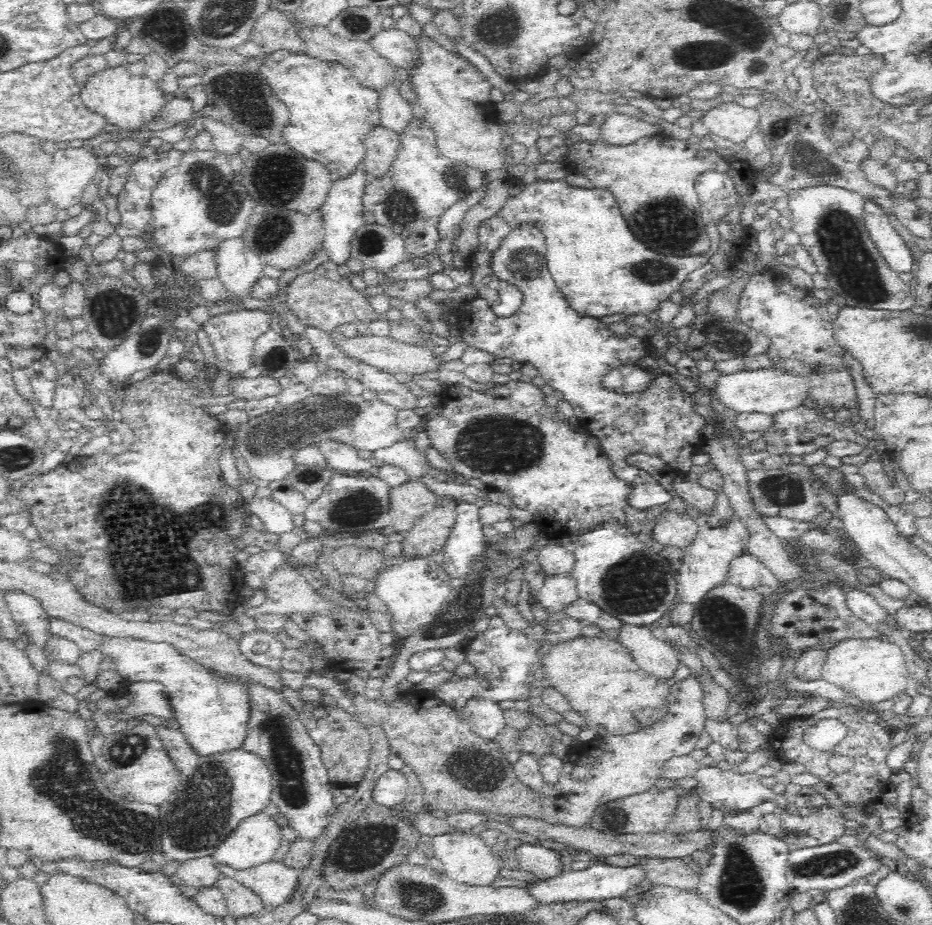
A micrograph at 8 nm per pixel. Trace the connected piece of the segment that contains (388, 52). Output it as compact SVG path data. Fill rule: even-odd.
M395 28L384 29L369 42L391 65L415 70L423 64L418 41L405 31Z

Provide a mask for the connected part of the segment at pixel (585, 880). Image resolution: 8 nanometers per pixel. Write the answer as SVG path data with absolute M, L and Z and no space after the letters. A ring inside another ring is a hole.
M593 860L589 867L578 871L562 872L560 875L548 879L532 881L525 888L540 901L540 904L551 902L601 902L610 898L622 898L628 890L634 890L640 886L640 882L646 878L646 867L638 862L632 866L617 867L609 865L603 860ZM598 900L598 901L596 901Z

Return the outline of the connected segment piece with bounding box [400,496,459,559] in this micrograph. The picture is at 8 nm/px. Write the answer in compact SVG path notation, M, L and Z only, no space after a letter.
M437 497L437 503L435 507L424 514L422 518L418 518L414 525L408 532L404 532L402 541L402 550L404 550L404 556L406 559L416 556L416 558L439 557L442 553L447 541L449 540L452 528L456 524L456 506L459 500L452 497Z

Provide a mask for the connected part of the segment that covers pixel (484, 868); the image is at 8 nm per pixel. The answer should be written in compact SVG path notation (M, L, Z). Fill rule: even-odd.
M438 835L432 837L432 844L435 857L443 864L445 875L468 886L490 886L503 866L502 859L491 852L479 835Z

